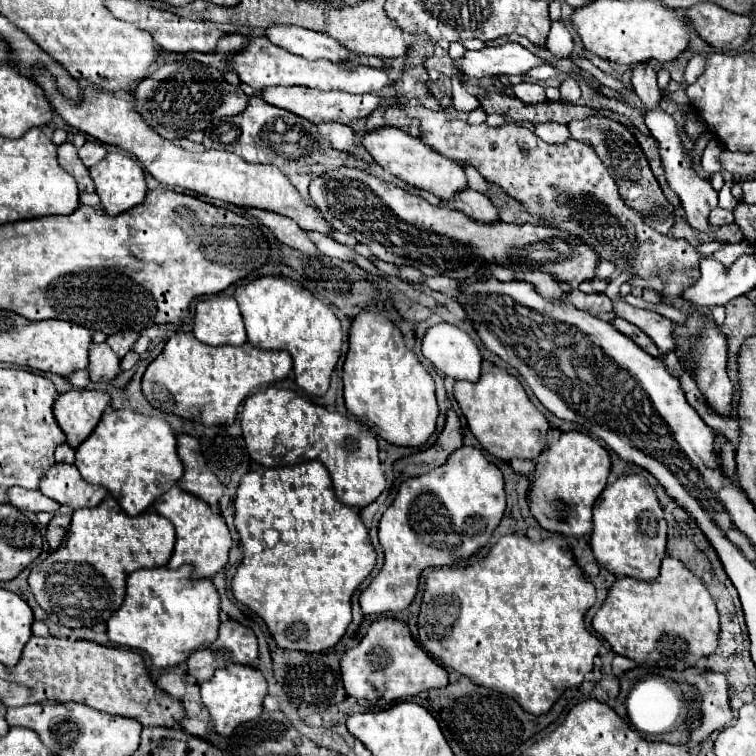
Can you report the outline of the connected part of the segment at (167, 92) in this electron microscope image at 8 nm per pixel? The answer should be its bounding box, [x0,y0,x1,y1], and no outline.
[133,59,249,141]

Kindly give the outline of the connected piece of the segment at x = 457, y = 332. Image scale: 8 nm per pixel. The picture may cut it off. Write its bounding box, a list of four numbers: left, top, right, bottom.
[423,323,481,383]

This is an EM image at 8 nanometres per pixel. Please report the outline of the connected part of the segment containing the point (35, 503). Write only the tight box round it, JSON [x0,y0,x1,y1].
[7,487,61,513]

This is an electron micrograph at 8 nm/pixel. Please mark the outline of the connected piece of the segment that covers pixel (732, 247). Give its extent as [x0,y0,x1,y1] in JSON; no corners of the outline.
[713,240,755,265]

